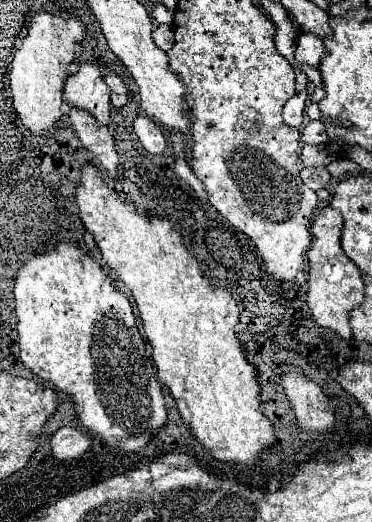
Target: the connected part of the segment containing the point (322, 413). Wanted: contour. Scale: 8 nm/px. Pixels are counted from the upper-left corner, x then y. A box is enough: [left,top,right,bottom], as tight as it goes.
[283,366,333,432]

